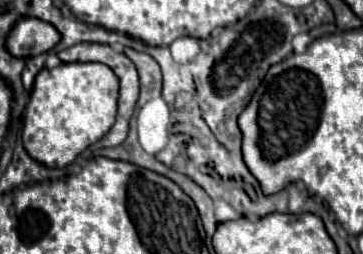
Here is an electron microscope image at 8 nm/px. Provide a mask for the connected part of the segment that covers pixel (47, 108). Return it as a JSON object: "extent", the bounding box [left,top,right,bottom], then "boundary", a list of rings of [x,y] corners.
{"extent":[22,63,120,167],"boundary":[[[64,63],[54,69],[42,69],[34,79],[34,89],[24,115],[22,141],[30,157],[48,167],[66,167],[72,163],[86,147],[102,139],[114,125],[118,87],[120,83],[116,73],[104,63]]]}

